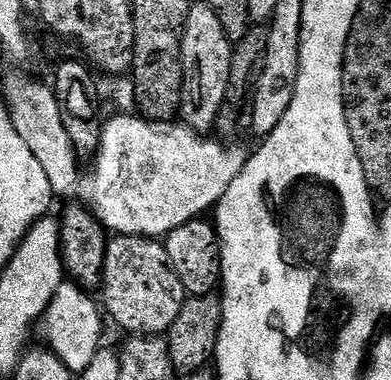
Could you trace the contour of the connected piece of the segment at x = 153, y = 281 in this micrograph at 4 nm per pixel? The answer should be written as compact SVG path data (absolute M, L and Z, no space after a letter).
M115 235L107 242L107 258L101 278L101 305L127 335L163 335L181 315L188 294L169 263L167 246L149 237Z

